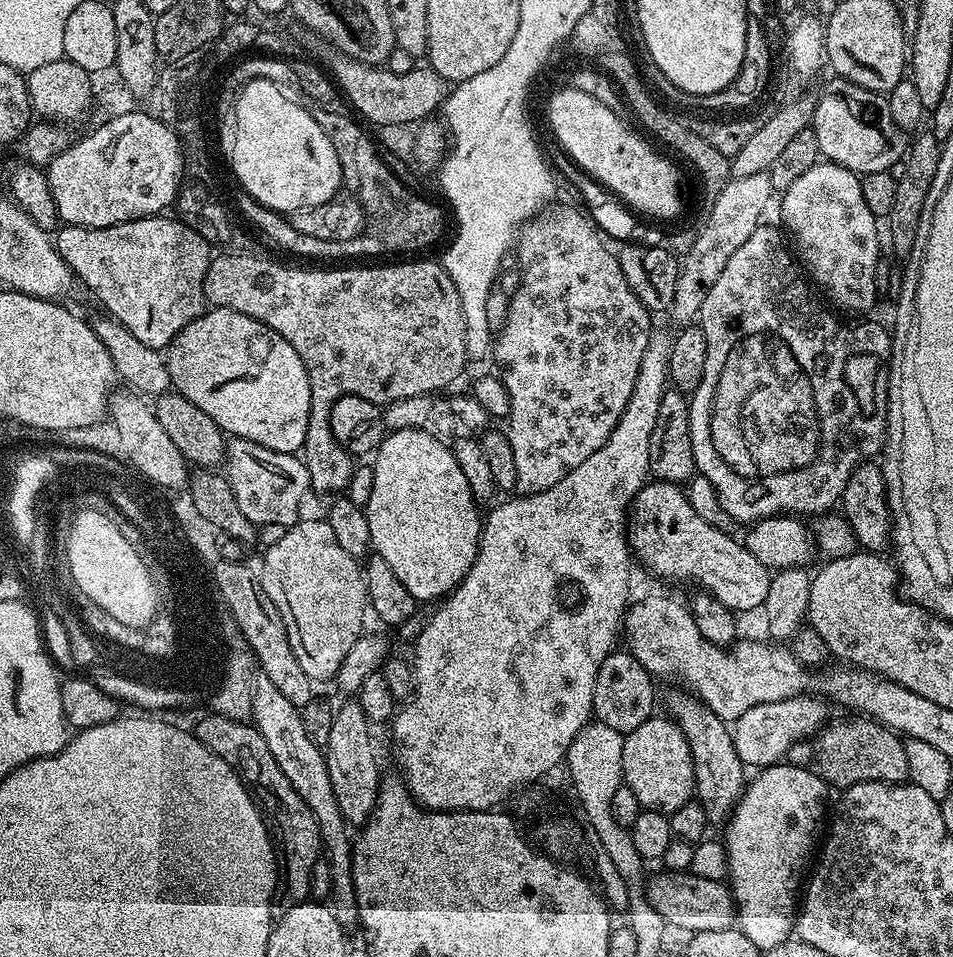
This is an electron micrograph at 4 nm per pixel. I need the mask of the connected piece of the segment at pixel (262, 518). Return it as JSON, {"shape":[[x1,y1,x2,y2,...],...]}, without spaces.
{"shape":[[232,438,226,444,226,475,234,490,234,498,238,498,238,507,242,509,242,514,246,514,246,518,250,518,252,524,259,526,264,523,277,523,290,528,301,519,300,503,303,502,304,495,309,495,310,485,308,467,299,455,290,452,275,452,249,440]]}

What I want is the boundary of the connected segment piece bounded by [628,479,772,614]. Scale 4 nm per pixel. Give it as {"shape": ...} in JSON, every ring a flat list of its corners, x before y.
{"shape":[[653,479,641,488,630,509,628,546,644,568,664,580,693,580,722,606,743,614,763,609,772,576,739,539,724,536,716,544,716,528,696,513,679,483]]}

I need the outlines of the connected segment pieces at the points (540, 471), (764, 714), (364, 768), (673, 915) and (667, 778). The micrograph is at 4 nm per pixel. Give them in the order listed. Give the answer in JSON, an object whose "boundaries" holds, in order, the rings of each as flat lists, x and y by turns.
{"boundaries":[[[552,206,545,211,537,212,527,224,521,227,517,235,514,257,516,256,517,262,520,263,520,285,517,286,516,293,514,291,511,293,505,325,494,336,494,360,496,356,497,362,500,363,499,375,510,394,510,414,506,418,506,424,508,424,506,431,510,447,514,449,514,466,518,466,518,482,515,491,522,496,529,496,554,486,567,474,569,468,578,466,578,462,586,462,586,458,590,458,590,454,594,454,594,450,598,450,604,445,606,438,610,438,614,426,618,426,622,418,622,410,626,410,626,402,630,402,630,394,634,394,638,366,642,366,642,354,646,354,646,342,650,342,654,331,653,317,648,308,642,306,642,302,638,302,634,290,630,290,622,274,620,257,615,251,611,252,607,248,609,245,600,229,579,207,578,209,556,207]],[[816,694,791,696,778,702,766,702,746,710,734,721,732,737,734,750,738,750,738,758,749,769,759,770,772,764,779,764,785,759,794,746,794,742,812,740,825,724,829,723,827,699]],[[359,702,344,704,334,711,334,726,330,726,330,738,323,744,326,768,337,798,338,810,348,826,363,826,370,818,380,793,382,775,376,761,376,748,372,745,370,721]],[[692,871,660,873,646,885,650,906,662,916,668,926,681,928,687,934,706,930,726,930,736,924,736,902,731,887,724,880,700,878]],[[653,715,638,730,624,737,622,774,623,787,634,790,641,809,670,814,693,799,696,779,690,746,675,720]]]}

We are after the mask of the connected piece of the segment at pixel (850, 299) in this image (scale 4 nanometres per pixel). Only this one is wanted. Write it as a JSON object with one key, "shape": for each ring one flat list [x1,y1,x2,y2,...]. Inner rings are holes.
{"shape":[[818,162,814,166,810,166,810,170,806,170,806,174,802,174,802,178,795,180,788,189,782,193,779,197,780,200,780,216,784,219,782,228,789,237,792,236,796,239,796,244,800,247,799,259,812,267,811,279,824,287,824,292,837,304,840,308,845,308,848,312,868,312,875,304,878,304,878,299,875,292,874,278,875,278,875,263,882,258,882,252,880,252,880,236,876,233,876,224,878,224,878,218,874,214,870,214,869,208,866,206,866,201,862,199,862,186,860,185,860,176,857,173,850,171,848,168,843,168,837,164,831,162]]}

